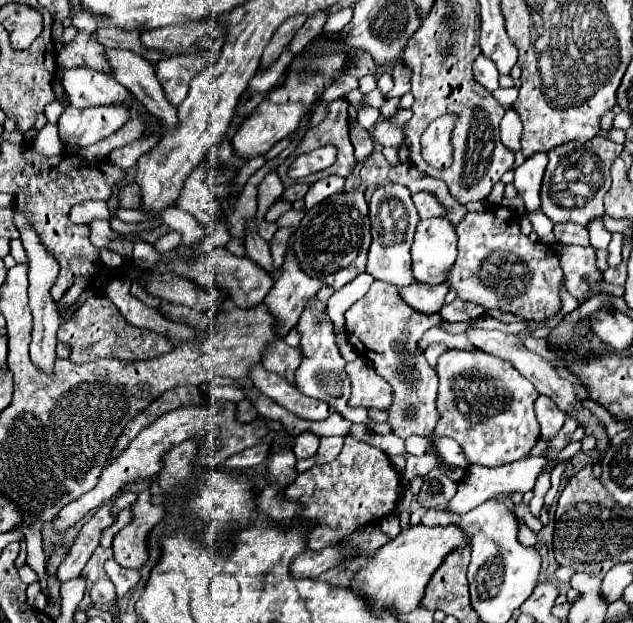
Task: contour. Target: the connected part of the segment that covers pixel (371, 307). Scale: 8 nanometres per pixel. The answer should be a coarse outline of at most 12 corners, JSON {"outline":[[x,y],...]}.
{"outline":[[376,280],[346,314],[348,340],[394,388],[400,438],[430,436],[438,376],[416,342],[440,314]]}

